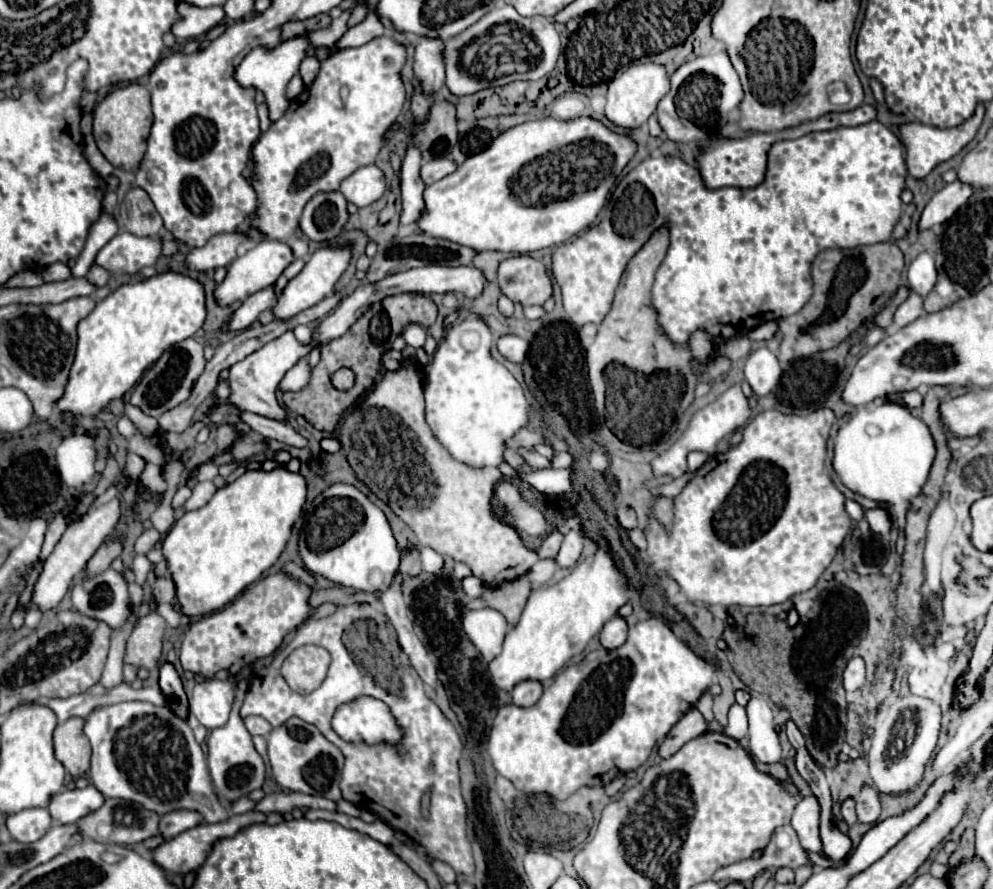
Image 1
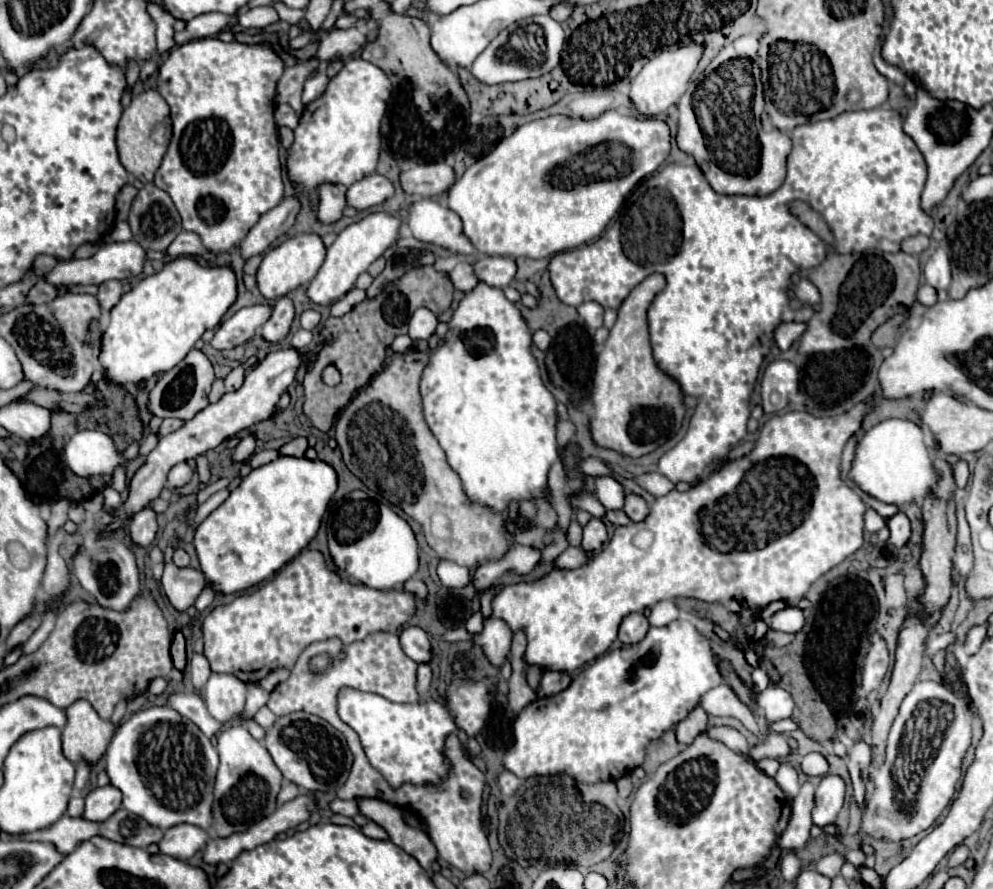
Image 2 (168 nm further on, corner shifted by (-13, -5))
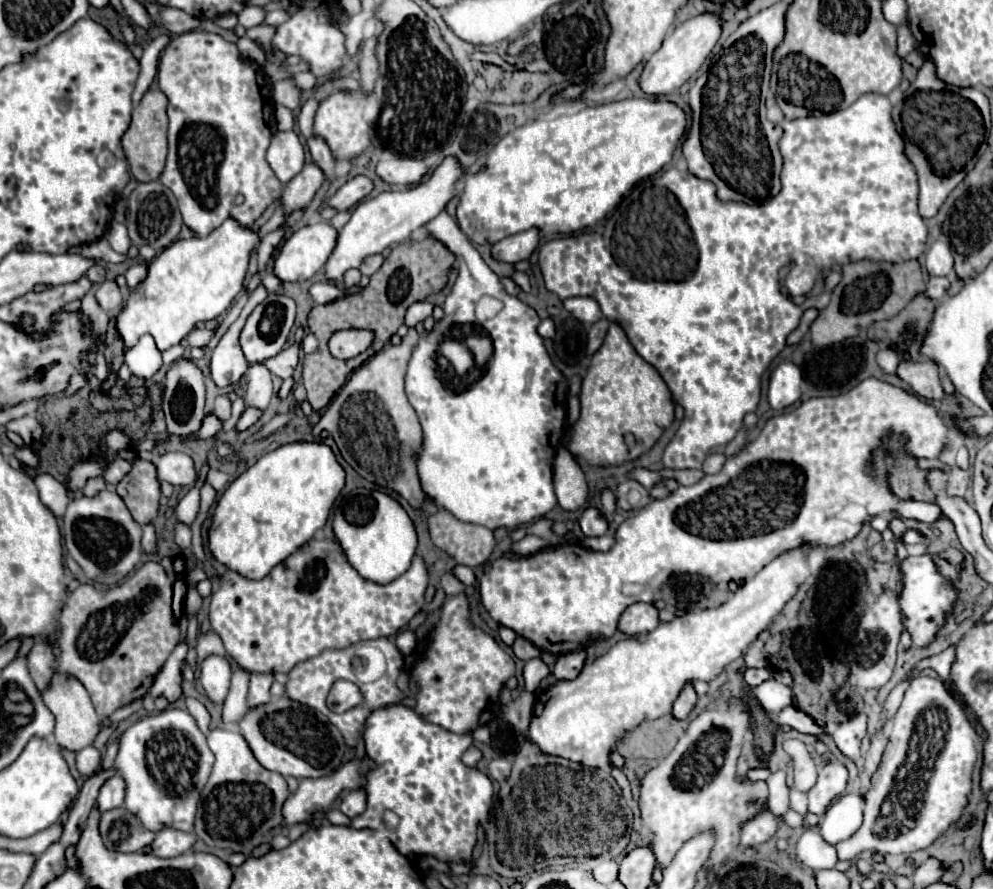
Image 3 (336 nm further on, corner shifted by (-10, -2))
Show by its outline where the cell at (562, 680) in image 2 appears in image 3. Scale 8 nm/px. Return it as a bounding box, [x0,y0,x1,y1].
[553,651,587,679]

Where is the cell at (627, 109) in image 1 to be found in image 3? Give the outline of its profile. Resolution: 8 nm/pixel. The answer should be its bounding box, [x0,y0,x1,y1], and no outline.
[639,13,721,97]

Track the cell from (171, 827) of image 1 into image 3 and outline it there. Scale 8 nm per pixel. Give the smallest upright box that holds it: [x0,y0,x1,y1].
[151,827,197,857]

